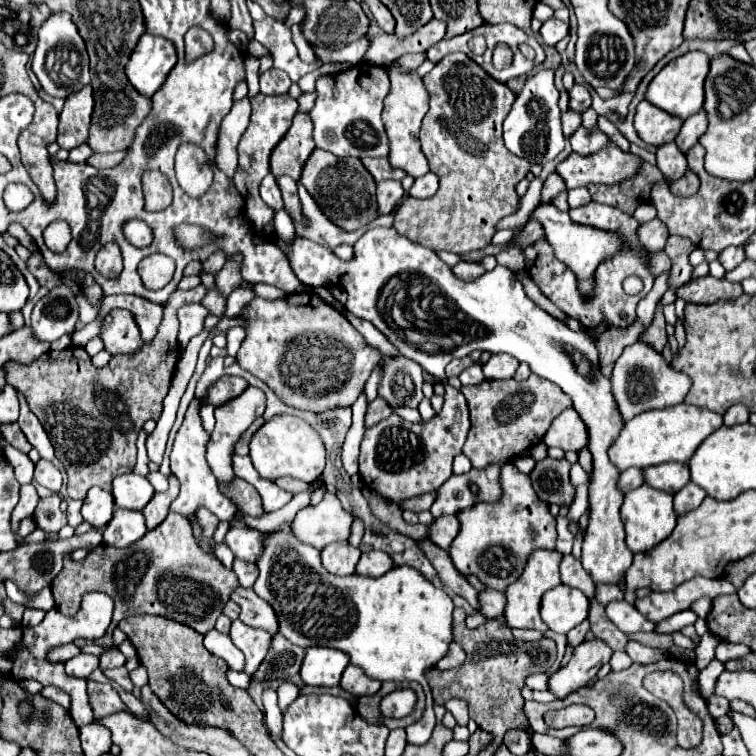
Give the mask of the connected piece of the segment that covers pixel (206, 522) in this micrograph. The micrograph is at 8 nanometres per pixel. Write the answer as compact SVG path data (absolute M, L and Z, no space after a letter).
M198 508L198 512L196 512L196 516L198 516L198 522L200 522L200 526L204 528L204 540L200 542L200 546L206 550L206 552L210 552L212 554L212 550L210 550L210 546L208 546L208 540L212 538L212 534L214 534L214 530L216 530L216 526L218 526L218 518L216 518L216 514L212 514L208 508Z

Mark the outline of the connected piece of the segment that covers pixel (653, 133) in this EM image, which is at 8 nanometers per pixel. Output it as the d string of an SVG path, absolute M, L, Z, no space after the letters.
M646 100L638 104L636 118L634 118L634 128L638 130L638 136L646 144L654 144L654 146L672 142L678 136L682 124L684 122L678 120L678 116L670 116L668 112L664 112L662 108L656 108Z

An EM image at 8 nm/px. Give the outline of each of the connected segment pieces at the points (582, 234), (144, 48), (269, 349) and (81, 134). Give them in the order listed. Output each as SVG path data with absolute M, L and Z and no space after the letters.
M552 202L550 204L538 204L538 208L532 210L530 220L536 220L538 224L542 224L548 242L554 246L556 258L562 260L566 266L570 266L570 270L578 278L580 296L584 296L584 300L590 300L594 296L594 288L596 288L594 286L596 266L600 264L600 260L604 260L604 256L610 256L612 252L616 252L620 248L620 242L616 240L614 232L602 232L602 230L596 230L596 228L574 224L570 220L568 212L560 212Z
M144 34L130 56L126 76L140 94L150 98L164 84L174 64L176 64L174 44L162 36Z
M314 292L290 294L288 298L282 298L282 300L266 300L256 296L240 316L246 318L244 330L248 336L238 350L238 356L236 356L238 364L244 370L248 370L252 376L266 382L268 388L284 404L298 410L326 412L338 406L350 408L356 402L356 398L362 394L364 384L370 378L372 370L382 360L380 350L366 344L364 336L346 320L346 316L342 316L336 308L320 300Z
M90 84L84 90L74 92L66 98L64 110L60 114L60 126L58 126L60 148L72 150L76 146L86 144L92 108L94 108L94 98L92 98L92 86Z

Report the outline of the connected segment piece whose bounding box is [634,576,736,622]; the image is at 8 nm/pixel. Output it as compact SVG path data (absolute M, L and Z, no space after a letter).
M702 576L698 578L692 578L680 584L676 590L670 590L670 592L650 592L646 598L638 598L636 600L636 610L646 616L648 620L652 622L660 622L676 612L682 612L682 610L688 610L690 604L702 596L708 596L708 598L716 598L720 594L734 594L736 588L734 584L730 584L728 580L724 578L710 579Z

